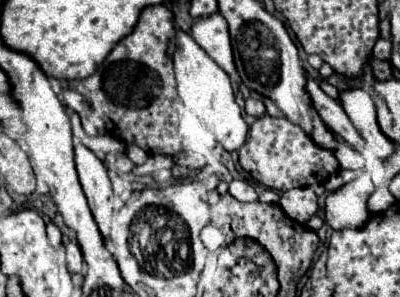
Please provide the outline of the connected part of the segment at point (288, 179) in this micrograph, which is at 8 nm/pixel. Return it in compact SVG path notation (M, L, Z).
M259 116L249 128L245 144L239 148L239 164L263 186L285 192L289 188L303 188L309 184L323 184L337 172L337 160L331 150L317 148L311 138L287 118Z

